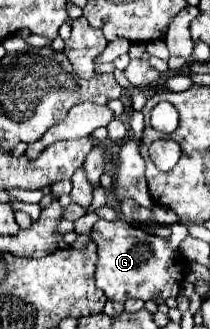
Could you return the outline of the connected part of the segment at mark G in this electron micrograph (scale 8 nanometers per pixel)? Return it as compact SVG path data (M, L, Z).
M99 219L93 229L91 229L91 239L97 243L99 247L99 261L97 261L97 271L95 271L95 279L97 279L97 287L105 291L107 299L111 301L121 301L125 303L127 299L143 299L149 301L153 299L155 303L165 303L169 297L177 297L181 293L185 275L183 271L187 269L187 261L181 255L179 249L171 249L169 247L169 239L161 239L141 227L131 225L125 219L115 219L115 221L105 221Z

